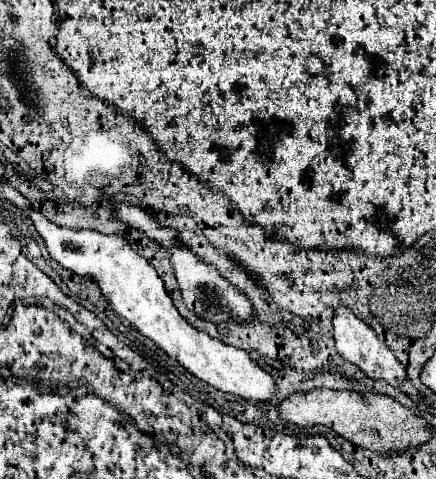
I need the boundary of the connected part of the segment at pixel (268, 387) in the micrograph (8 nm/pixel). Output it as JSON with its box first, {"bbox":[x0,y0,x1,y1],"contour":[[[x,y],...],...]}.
{"bbox":[30,211,276,403],"contour":[[[30,211],[30,219],[34,221],[38,233],[42,235],[52,259],[56,259],[64,269],[70,269],[78,275],[92,275],[102,293],[112,303],[114,311],[128,319],[142,335],[152,339],[162,351],[180,361],[192,375],[206,381],[208,385],[244,397],[254,403],[268,403],[274,399],[276,383],[256,361],[248,357],[246,351],[226,345],[204,331],[192,327],[174,307],[170,295],[164,289],[162,279],[148,263],[148,259],[140,257],[130,243],[120,235],[102,235],[92,229],[68,229],[54,225],[42,213]]]}

